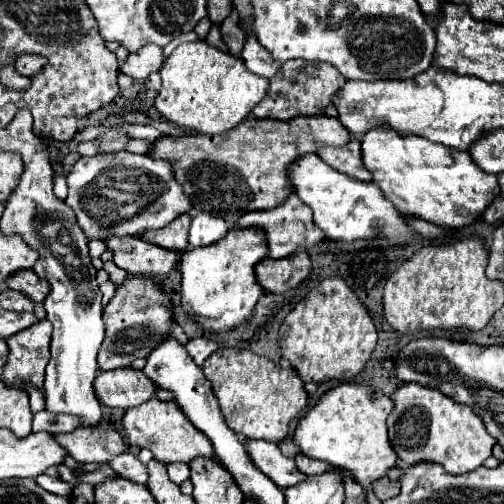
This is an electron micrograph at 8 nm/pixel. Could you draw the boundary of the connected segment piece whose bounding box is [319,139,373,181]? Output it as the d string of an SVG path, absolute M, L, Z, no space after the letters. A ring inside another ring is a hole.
M355 139L343 147L323 147L323 151L319 151L319 157L327 165L331 165L333 169L345 175L353 175L355 179L361 179L361 181L373 181L373 175L363 165L361 143Z

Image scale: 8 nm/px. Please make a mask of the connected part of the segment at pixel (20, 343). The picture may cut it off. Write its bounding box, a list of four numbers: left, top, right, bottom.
[1,319,51,391]

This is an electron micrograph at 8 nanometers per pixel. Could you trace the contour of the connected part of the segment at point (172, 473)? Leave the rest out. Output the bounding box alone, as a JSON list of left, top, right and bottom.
[167,463,191,485]

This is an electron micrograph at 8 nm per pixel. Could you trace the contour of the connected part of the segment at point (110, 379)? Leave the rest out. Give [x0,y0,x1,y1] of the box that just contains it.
[95,367,157,409]

